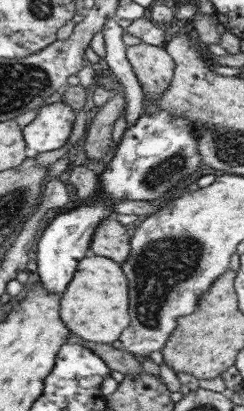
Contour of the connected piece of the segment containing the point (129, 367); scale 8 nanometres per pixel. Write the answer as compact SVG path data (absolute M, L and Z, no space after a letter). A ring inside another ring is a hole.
M70 334L69 342L90 348L92 352L96 353L96 356L99 356L104 361L110 371L116 370L116 372L121 372L123 375L130 375L140 371L140 359L122 348L116 349L108 344L86 342L86 340L76 338L73 334Z

